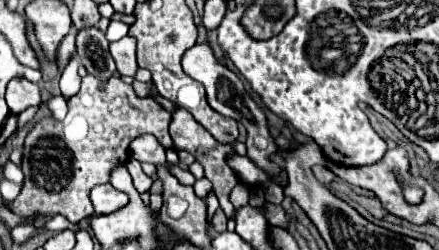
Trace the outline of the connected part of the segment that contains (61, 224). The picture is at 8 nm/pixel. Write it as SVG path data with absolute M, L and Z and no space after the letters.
M52 216L48 222L46 222L46 226L44 226L46 230L54 230L54 232L62 232L62 230L72 230L73 232L77 232L80 230L79 225L72 224L72 222L68 222L64 216Z

